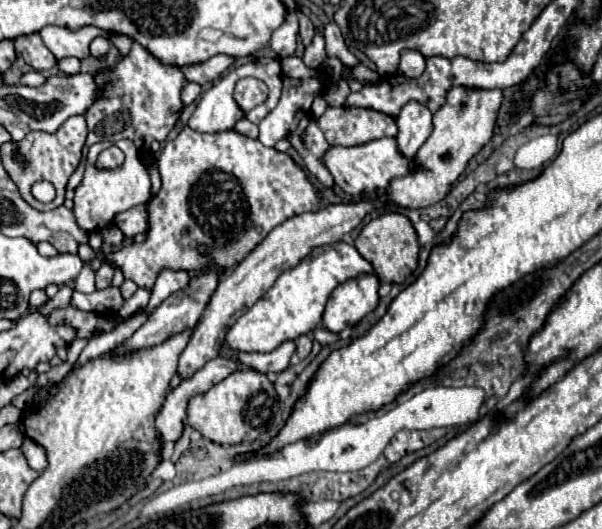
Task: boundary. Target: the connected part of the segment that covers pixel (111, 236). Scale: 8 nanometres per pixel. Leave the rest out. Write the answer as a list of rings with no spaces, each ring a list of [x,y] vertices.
[[[110,224],[110,226],[102,228],[102,230],[100,230],[100,234],[102,234],[104,242],[108,242],[108,244],[112,244],[112,246],[118,246],[118,244],[122,244],[122,242],[124,242],[124,234],[122,234],[122,232],[120,232],[120,228],[116,228],[114,224]]]

